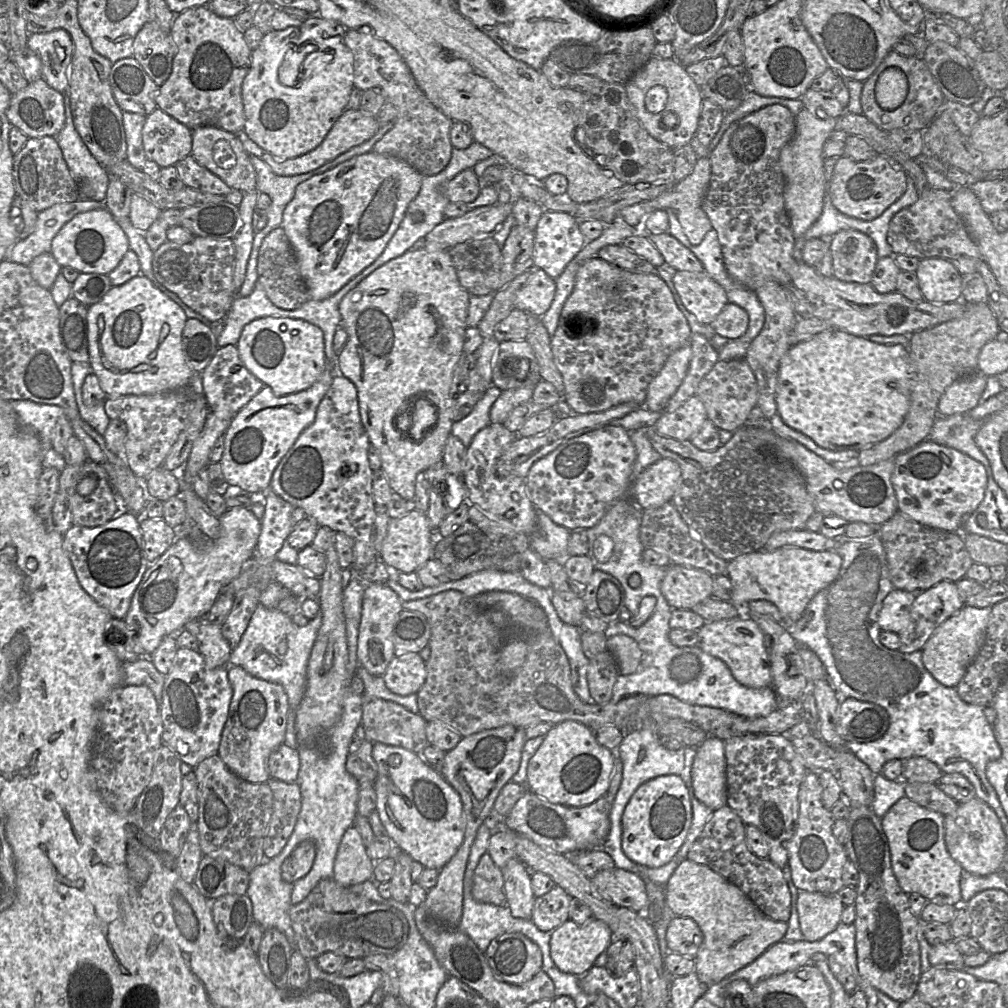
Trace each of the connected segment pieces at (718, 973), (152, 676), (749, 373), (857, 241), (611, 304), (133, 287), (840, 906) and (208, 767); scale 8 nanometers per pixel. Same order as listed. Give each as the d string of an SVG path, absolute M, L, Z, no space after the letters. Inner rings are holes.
M683 860L674 870L665 888L666 906L671 914L692 918L703 932L703 943L695 956L695 972L706 986L719 983L729 975L753 963L771 946L785 939L788 922L766 916L743 891L704 864Z
M141 657L135 661L123 663L122 685L144 685L154 694L158 704L162 700L162 689L165 676L154 666L149 657Z
M744 358L718 360L699 383L696 396L704 403L707 418L718 429L735 432L744 425L749 412L757 404L758 386L756 377Z
M841 230L830 239L833 276L841 281L871 284L878 261L877 246L867 234Z
M598 257L585 261L551 337L554 363L564 383L564 401L578 414L602 412L626 402L643 405L650 382L674 351L690 344L691 334L688 321L657 273L631 272Z
M143 274L132 278L126 283L120 286L112 286L112 288L107 292L107 294L96 304L88 306L87 320L89 326L89 355L90 362L89 365L92 369L92 373L95 374L99 381L100 386L107 394L107 396L120 396L120 395L153 395L161 392L170 392L181 390L190 385L192 382L195 372L190 368L186 361L183 349L183 330L187 320L189 319L183 309L166 296L157 286L157 281L151 281L148 277ZM163 325L169 325L170 332L163 342L159 343L160 332Z
M798 891L799 925L805 940L815 942L836 929L845 905L836 894Z
M218 754L201 761L193 769L198 787L199 814L196 822L203 855L221 859L251 872L264 861L264 839L272 815L273 794L266 783L250 783L229 770Z

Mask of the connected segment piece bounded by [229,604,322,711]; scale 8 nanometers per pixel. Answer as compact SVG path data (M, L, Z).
M258 604L238 645L231 649L229 665L240 666L256 678L281 685L287 694L289 707L296 711L305 693L308 661L321 625L320 613L309 620L306 626L300 627L291 621L291 617L280 610L269 609Z

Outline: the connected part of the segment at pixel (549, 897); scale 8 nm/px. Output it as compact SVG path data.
M560 886L553 888L534 900L531 921L543 932L552 932L569 919L572 897Z

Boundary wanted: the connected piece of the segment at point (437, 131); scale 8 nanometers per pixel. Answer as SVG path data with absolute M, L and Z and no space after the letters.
M348 29L343 41L353 54L354 87L364 91L376 89L386 101L394 104L398 115L394 126L377 141L372 151L395 156L408 163L423 176L442 171L452 155L450 139L452 120L426 97L400 54L388 42L368 30Z

